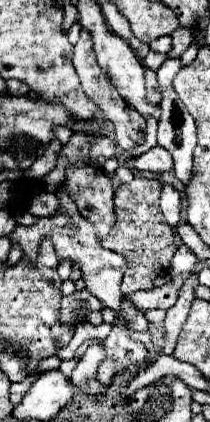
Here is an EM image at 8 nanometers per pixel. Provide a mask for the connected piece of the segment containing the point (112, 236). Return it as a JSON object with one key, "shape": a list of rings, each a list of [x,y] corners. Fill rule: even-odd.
{"shape":[[[134,178],[130,184],[120,184],[114,192],[114,210],[118,220],[112,232],[102,240],[102,246],[108,250],[116,250],[128,262],[128,270],[122,280],[124,294],[154,288],[154,280],[168,274],[170,260],[176,252],[170,226],[160,214],[158,192],[160,182],[154,182],[152,178]]]}

